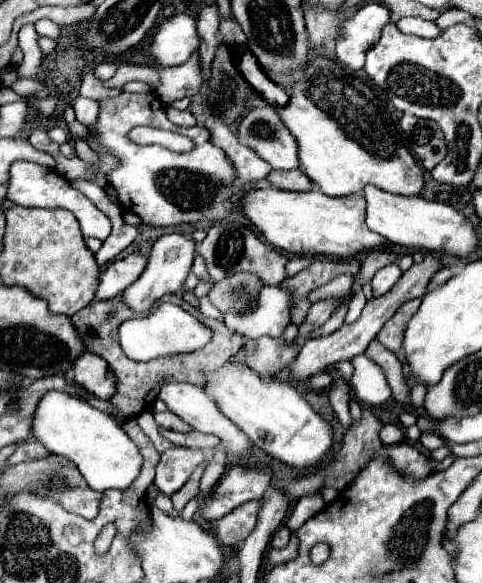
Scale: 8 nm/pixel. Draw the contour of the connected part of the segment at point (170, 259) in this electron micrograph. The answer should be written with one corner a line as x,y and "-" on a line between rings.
171,233
171,235
163,235
161,239
155,241
147,267
141,273
141,277
129,285
123,291
123,301
137,313
145,313
151,309
151,303
167,293
175,293
187,279
191,265
193,265
193,257
195,257
195,241
181,235
181,233

